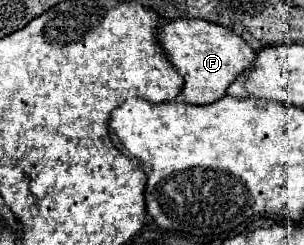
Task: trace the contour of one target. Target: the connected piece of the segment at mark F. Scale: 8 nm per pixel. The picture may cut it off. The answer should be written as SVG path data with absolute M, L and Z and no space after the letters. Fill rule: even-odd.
M170 20L158 28L156 42L164 50L164 56L184 78L180 96L186 104L212 104L220 100L232 80L236 80L236 76L256 58L256 52L240 36L206 20Z

